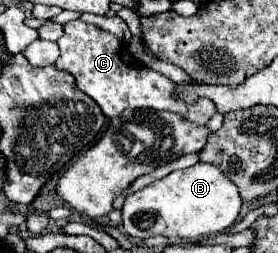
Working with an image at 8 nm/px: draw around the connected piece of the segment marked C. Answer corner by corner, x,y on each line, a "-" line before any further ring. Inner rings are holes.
82,20
66,22
64,24
64,36
58,40
60,46
60,60
56,62
58,68
68,70
76,78
76,86
80,92
86,92
104,112
106,118
120,116
126,108
152,108
152,110
168,110
174,114
180,114
184,120
188,118
192,124
204,126
214,114
216,104
210,98
198,98
192,102
182,102
176,96
178,86
166,78
164,74
150,70
142,66
126,48
124,42
120,42
114,34
104,32
96,26
90,26

